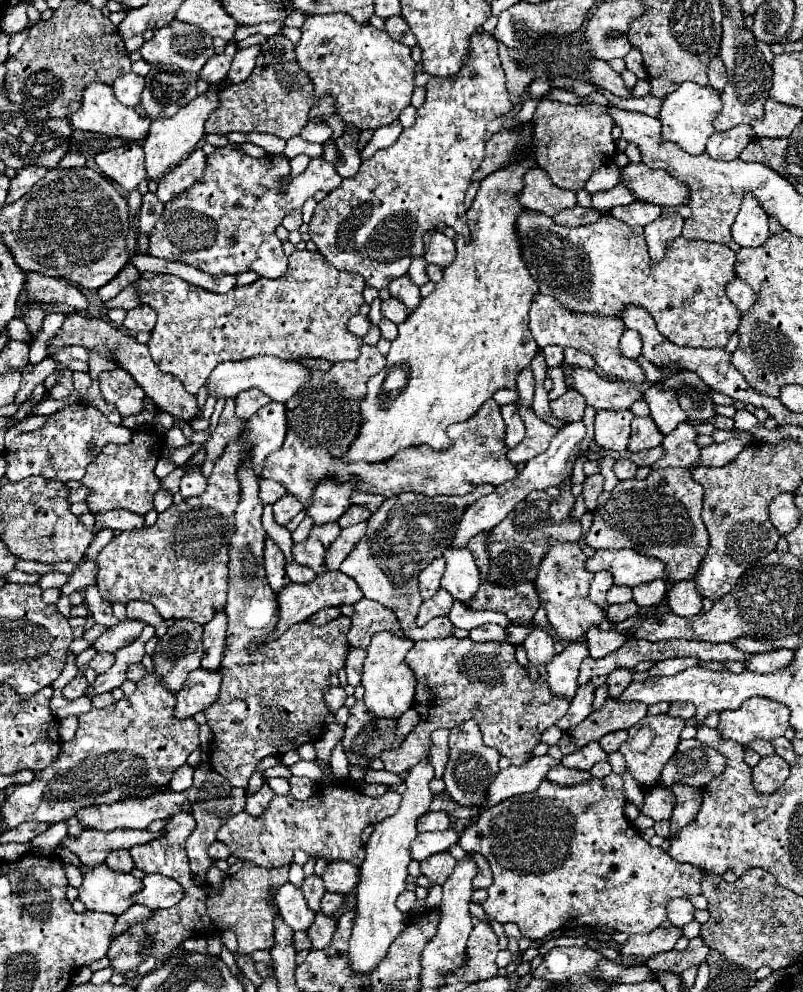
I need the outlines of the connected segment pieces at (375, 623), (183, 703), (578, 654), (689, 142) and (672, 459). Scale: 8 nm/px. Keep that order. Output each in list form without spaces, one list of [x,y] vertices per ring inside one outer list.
[[[361,599],[355,605],[355,617],[353,617],[351,629],[347,633],[349,647],[367,649],[371,637],[381,631],[391,631],[391,633],[403,637],[399,621],[391,609],[379,605],[371,599]]]
[[[195,669],[189,673],[183,689],[177,693],[175,717],[185,719],[193,717],[197,711],[205,711],[219,693],[221,687],[221,673],[209,669]]]
[[[569,643],[563,653],[555,655],[553,661],[547,665],[547,683],[551,689],[551,695],[571,699],[575,697],[579,685],[579,665],[589,655],[585,643]]]
[[[687,81],[687,83],[679,85],[677,91],[669,93],[663,101],[663,107],[659,113],[661,139],[679,145],[681,149],[685,149],[691,155],[699,155],[705,151],[707,139],[715,133],[713,121],[719,111],[721,111],[721,97],[715,89],[711,89],[709,85],[703,87],[703,85]]]
[[[683,421],[673,433],[663,437],[665,457],[655,461],[651,469],[665,469],[665,467],[687,467],[693,469],[701,461],[701,447],[697,445],[697,431],[691,423]]]

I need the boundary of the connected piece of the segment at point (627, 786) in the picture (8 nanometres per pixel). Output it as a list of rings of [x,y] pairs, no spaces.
[[[625,769],[625,773],[621,776],[623,780],[623,788],[625,791],[626,799],[636,805],[641,813],[641,807],[643,806],[644,793],[638,787],[637,783],[629,773],[628,769]]]

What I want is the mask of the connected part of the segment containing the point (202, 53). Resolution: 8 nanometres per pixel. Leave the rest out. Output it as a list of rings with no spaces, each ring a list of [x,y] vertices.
[[[171,21],[157,29],[153,39],[145,41],[139,51],[149,65],[177,65],[189,73],[199,73],[209,53],[213,53],[211,37],[199,31],[199,27],[183,21]]]

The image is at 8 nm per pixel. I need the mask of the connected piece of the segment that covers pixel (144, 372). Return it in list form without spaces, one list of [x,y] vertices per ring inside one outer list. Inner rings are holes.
[[[73,313],[73,315],[65,315],[65,321],[63,321],[63,327],[47,341],[47,355],[53,357],[55,353],[59,353],[65,345],[83,345],[103,357],[111,357],[119,367],[123,367],[127,373],[131,373],[131,377],[139,383],[139,387],[145,391],[147,397],[153,399],[153,403],[171,413],[173,417],[179,417],[179,419],[193,419],[197,417],[197,399],[195,395],[187,393],[181,385],[181,381],[169,373],[163,373],[155,361],[151,361],[151,355],[149,355],[149,349],[147,345],[139,343],[133,335],[127,335],[125,331],[113,327],[111,323],[103,321],[103,319],[93,319],[93,317],[83,317],[79,313]]]

